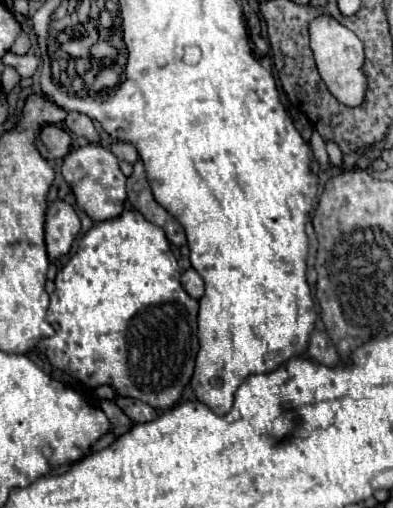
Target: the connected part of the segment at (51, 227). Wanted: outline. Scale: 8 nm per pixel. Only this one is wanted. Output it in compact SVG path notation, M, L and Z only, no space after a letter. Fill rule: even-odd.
M61 199L49 203L45 215L45 243L49 259L57 259L69 253L71 243L77 237L79 229L81 229L79 217L69 203Z

